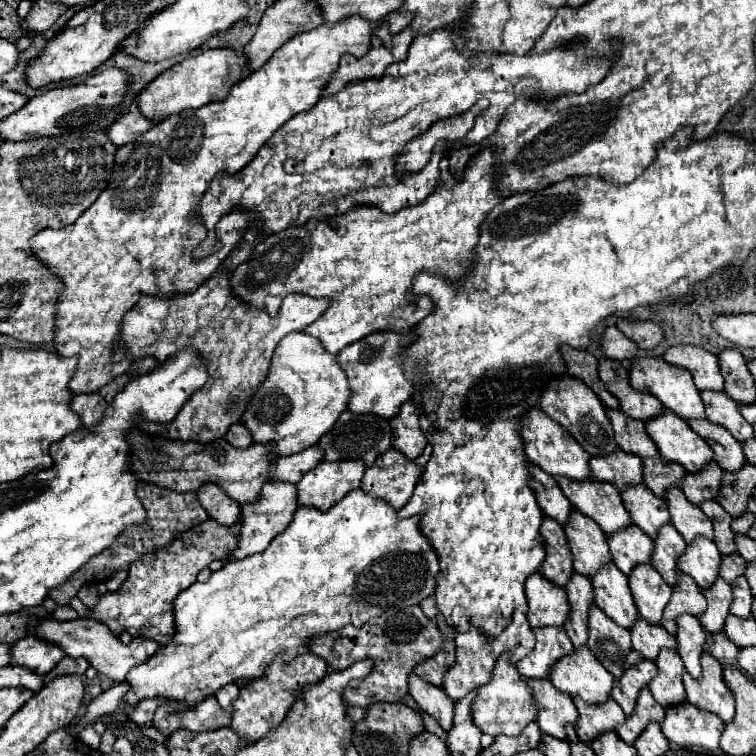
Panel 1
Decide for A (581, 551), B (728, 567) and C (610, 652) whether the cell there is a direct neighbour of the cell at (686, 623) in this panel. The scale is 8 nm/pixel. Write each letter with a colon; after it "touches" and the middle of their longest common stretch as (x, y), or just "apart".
A: apart
B: apart
C: apart

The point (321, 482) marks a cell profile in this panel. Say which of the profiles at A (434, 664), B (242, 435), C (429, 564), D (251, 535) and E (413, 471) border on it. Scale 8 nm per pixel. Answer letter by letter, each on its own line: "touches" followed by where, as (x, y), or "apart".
A: apart
B: apart
C: touches (332, 505)
D: touches (296, 496)
E: touches (362, 476)

